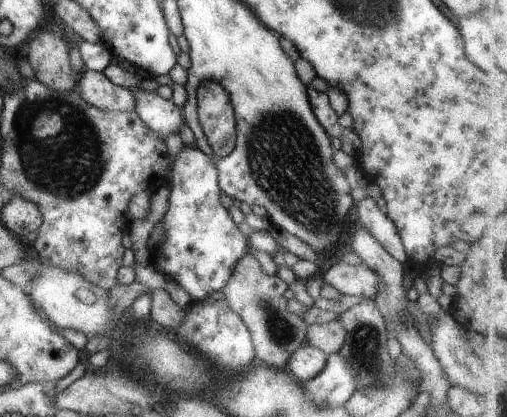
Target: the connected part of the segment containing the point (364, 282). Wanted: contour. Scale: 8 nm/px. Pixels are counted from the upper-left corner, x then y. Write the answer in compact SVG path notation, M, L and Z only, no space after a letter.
M338 262L321 272L326 285L332 286L341 294L361 295L368 299L377 296L379 277L366 264L344 264Z

